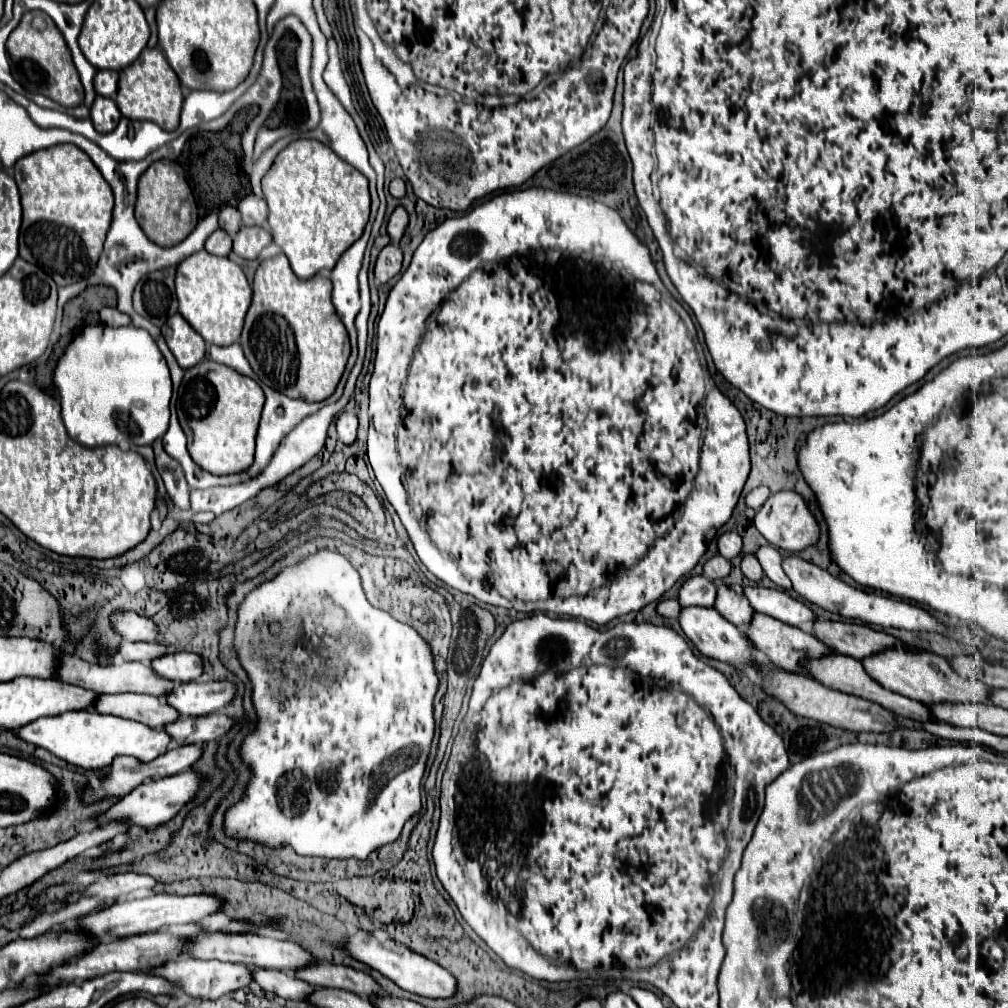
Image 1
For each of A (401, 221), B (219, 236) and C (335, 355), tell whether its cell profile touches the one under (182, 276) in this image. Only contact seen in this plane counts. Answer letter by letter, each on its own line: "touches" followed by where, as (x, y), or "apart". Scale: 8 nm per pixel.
A: apart
B: touches (215, 254)
C: touches (247, 310)

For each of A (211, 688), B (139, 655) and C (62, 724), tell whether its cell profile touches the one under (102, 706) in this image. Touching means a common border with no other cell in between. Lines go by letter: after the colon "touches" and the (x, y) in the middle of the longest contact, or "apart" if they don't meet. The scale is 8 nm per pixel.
A: touches (171, 705)
B: apart
C: touches (126, 718)

